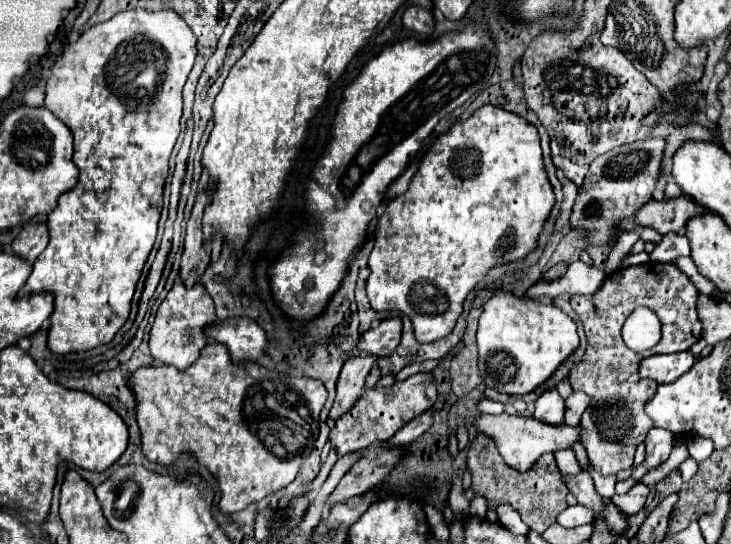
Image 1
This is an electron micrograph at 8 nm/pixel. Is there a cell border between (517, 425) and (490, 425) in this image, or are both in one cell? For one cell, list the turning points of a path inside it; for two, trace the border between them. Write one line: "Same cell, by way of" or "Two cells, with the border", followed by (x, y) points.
Same cell, by way of (503, 423)

